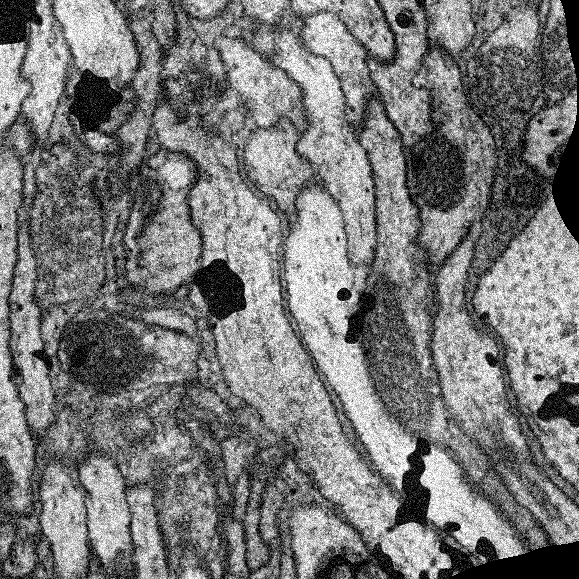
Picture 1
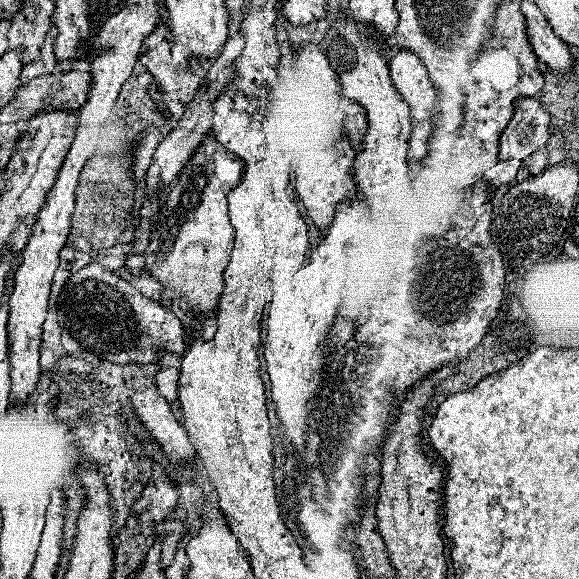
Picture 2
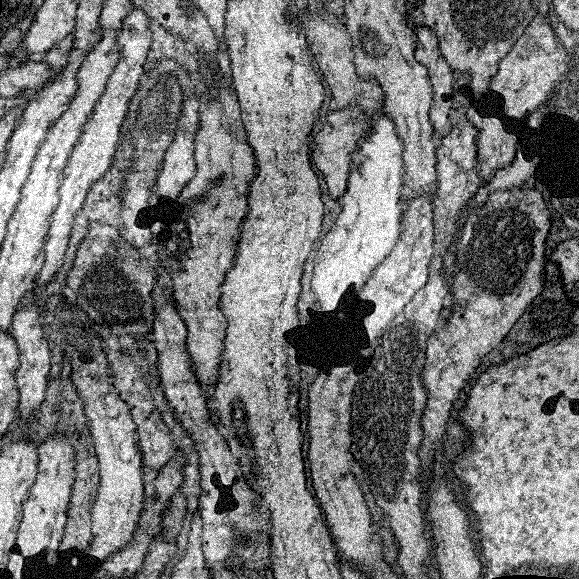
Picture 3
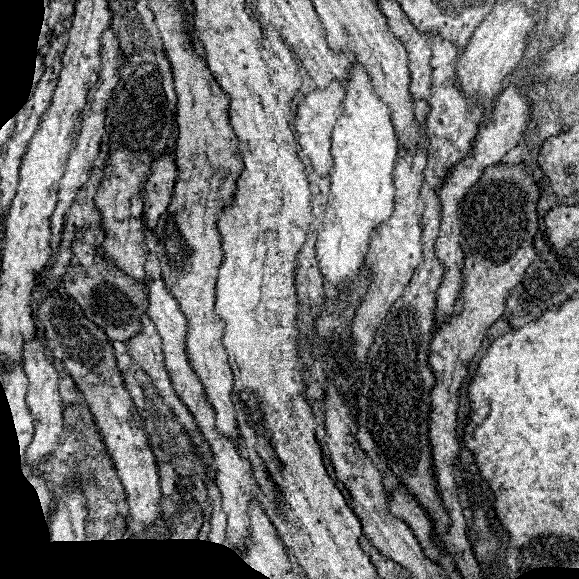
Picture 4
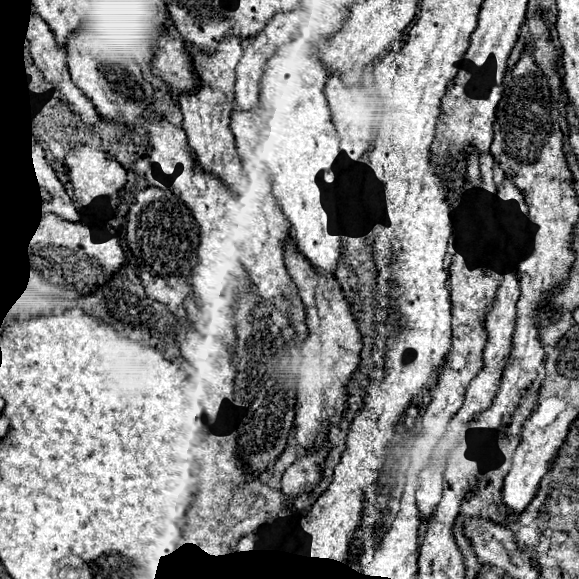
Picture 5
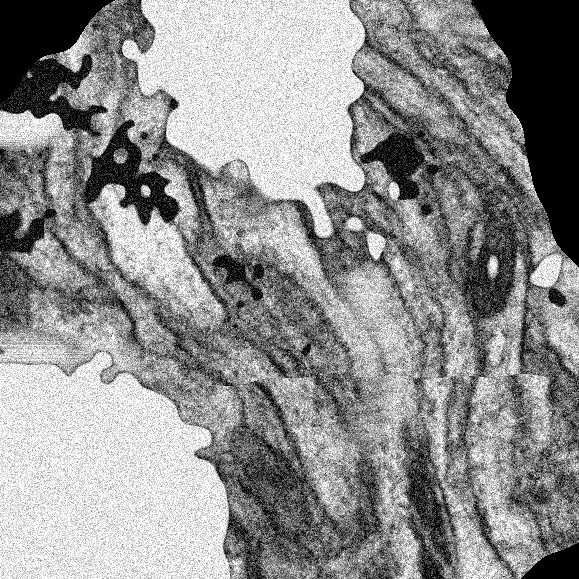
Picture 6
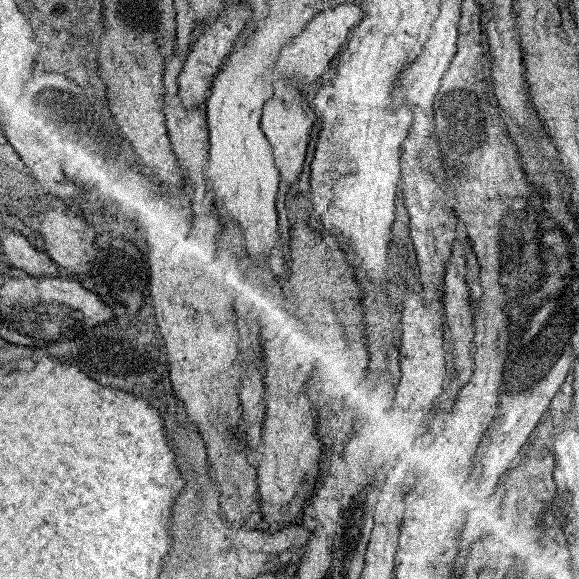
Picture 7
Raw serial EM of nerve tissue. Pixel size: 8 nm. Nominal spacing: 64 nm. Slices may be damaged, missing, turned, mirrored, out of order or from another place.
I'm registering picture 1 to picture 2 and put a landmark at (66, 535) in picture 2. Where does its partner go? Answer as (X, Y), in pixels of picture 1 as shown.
(158, 547)

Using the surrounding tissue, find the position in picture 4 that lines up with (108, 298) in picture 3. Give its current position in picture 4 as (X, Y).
(111, 307)

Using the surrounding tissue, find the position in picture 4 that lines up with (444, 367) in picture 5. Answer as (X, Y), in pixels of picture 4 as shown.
(217, 359)

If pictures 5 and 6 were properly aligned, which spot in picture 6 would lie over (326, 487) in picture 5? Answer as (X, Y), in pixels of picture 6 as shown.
(374, 532)

